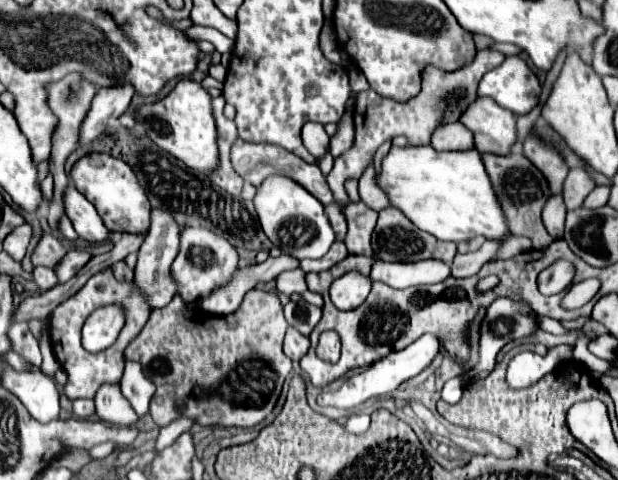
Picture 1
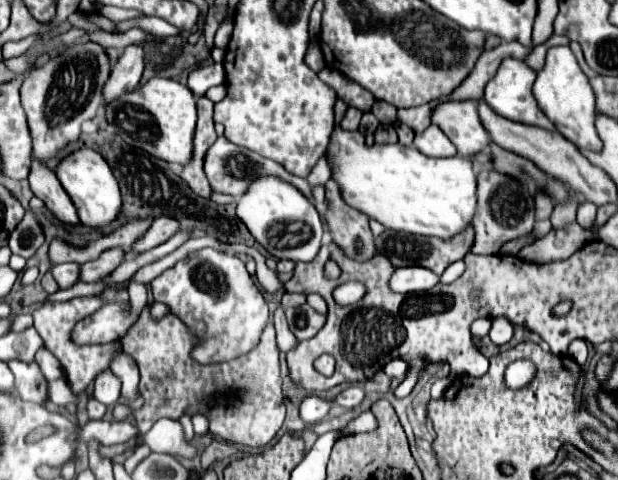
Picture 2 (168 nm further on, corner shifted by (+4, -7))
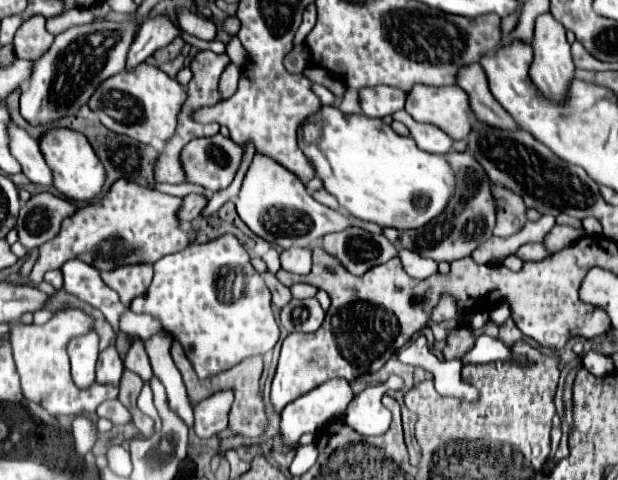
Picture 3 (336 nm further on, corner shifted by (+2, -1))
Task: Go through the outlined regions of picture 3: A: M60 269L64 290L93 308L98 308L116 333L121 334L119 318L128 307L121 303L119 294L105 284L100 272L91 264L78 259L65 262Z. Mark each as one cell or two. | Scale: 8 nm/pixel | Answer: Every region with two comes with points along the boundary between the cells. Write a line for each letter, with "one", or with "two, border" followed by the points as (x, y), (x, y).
A: one

